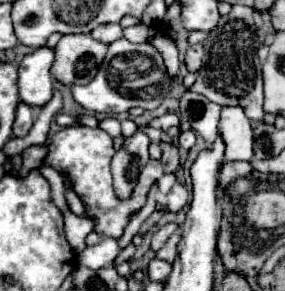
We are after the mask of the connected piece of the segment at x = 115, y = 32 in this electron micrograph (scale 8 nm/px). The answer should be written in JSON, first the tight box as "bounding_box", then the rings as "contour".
{"bounding_box":[90,23,124,45],"contour":[[[106,23],[106,25],[100,25],[100,27],[96,27],[90,35],[92,35],[94,39],[106,43],[106,45],[112,43],[112,41],[116,41],[116,39],[122,39],[122,37],[124,37],[122,27],[120,27],[118,23]]]}

